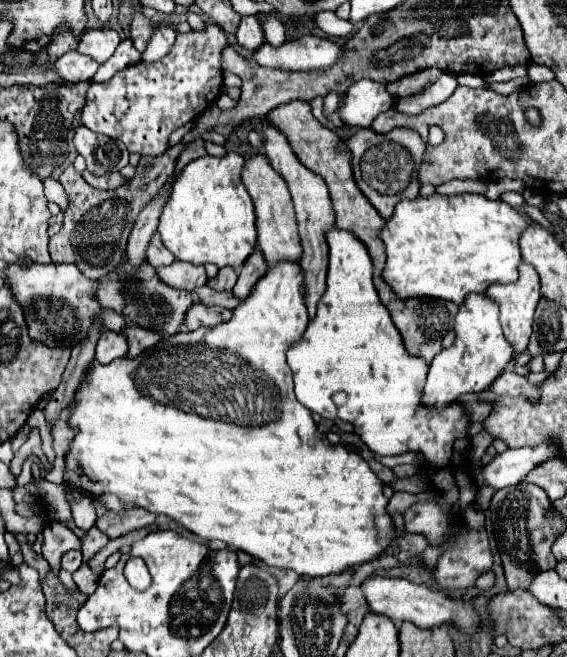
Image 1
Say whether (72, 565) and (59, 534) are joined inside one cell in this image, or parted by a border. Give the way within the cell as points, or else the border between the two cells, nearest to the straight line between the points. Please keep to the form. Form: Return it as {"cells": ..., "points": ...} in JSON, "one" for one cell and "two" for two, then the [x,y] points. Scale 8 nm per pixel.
{"cells":"two","points":[[61,567],[61,559],[62,556],[66,554],[66,552],[75,549],[80,549]]}

